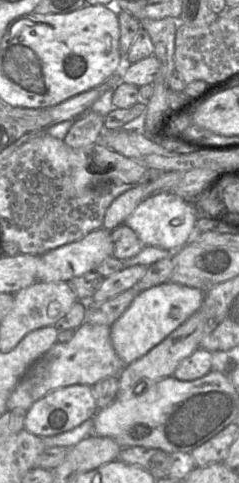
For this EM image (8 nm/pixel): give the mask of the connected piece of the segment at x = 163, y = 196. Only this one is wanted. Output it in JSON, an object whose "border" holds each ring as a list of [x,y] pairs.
{"border":[[[167,192],[145,198],[123,224],[136,233],[144,246],[155,246],[174,252],[192,242],[197,219],[198,210],[194,204]]]}

